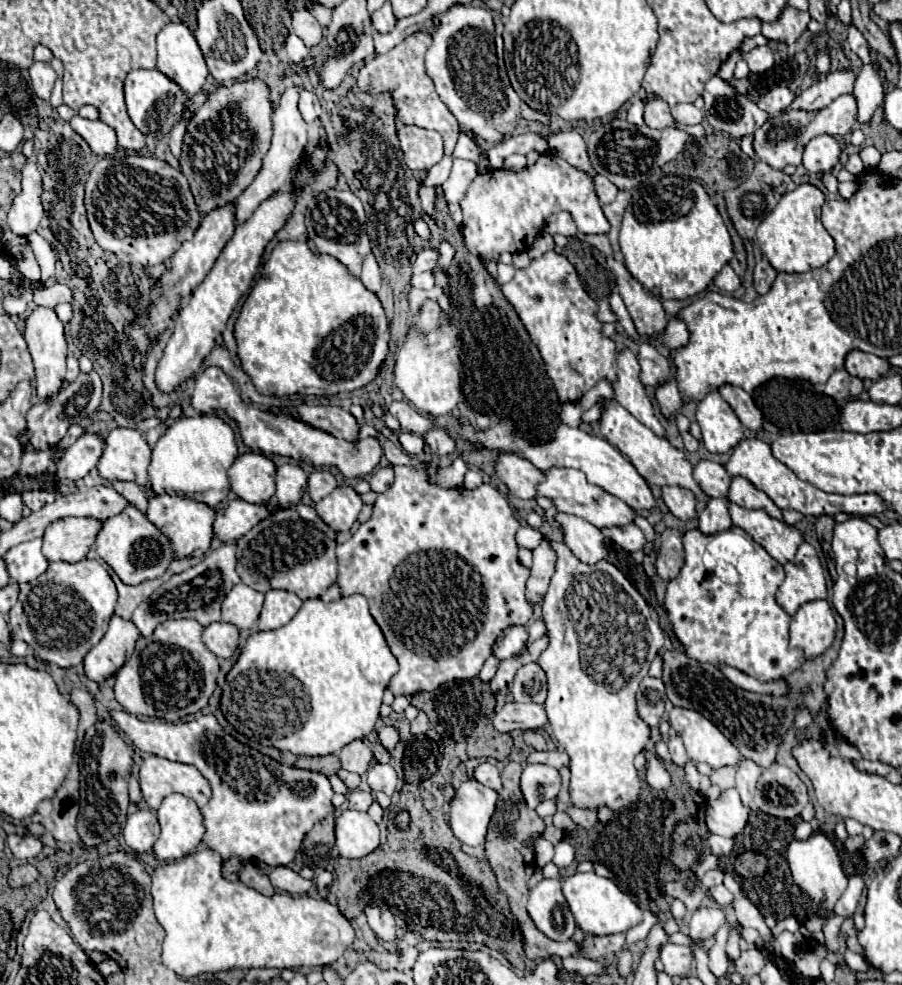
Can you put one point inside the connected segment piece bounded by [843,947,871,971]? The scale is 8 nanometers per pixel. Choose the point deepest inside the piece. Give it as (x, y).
(856, 962)

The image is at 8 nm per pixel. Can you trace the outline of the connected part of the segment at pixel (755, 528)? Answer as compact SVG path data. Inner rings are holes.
M735 503L729 505L735 527L745 529L773 559L787 563L795 557L797 547L803 543L803 533L779 519L773 519L763 509L745 509Z

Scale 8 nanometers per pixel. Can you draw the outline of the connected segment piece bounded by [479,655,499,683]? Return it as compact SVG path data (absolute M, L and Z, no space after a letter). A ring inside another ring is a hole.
M489 657L487 661L485 661L485 665L483 665L483 669L481 669L481 673L479 673L479 679L481 681L491 681L493 679L493 675L495 675L495 671L497 671L497 665L499 665L499 661L497 661L497 657Z

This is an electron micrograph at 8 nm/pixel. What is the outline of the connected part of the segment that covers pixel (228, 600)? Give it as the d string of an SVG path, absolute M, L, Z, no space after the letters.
M239 583L235 585L223 601L223 621L235 625L237 629L251 629L261 613L263 593Z

